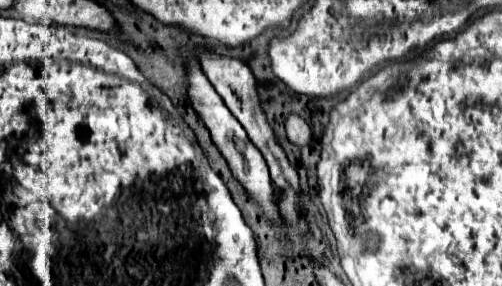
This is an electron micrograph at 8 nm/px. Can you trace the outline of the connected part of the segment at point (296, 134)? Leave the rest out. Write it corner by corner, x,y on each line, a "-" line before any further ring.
290,115
286,119
286,133
288,133
290,143
294,143
296,147
306,147
310,143
310,139
312,139
310,127
298,115

